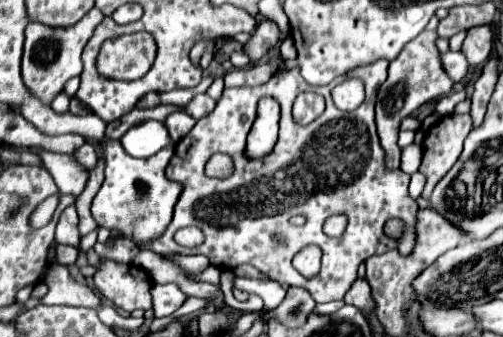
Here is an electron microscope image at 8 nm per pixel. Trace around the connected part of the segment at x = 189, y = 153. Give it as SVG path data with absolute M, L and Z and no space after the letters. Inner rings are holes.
M380 59L346 75L360 77L366 85L366 95L372 95L372 99L366 99L350 113L336 109L330 101L332 87L342 79L336 79L326 87L312 87L302 79L298 69L280 69L260 87L224 89L216 109L202 117L194 129L176 143L166 175L180 181L184 189L174 207L172 223L166 233L150 245L152 251L162 257L170 253L204 255L220 269L236 269L238 265L248 263L282 285L286 283L308 289L316 303L344 299L354 283L358 265L368 257L390 249L398 249L402 255L412 253L418 203L408 195L410 175L400 169L386 171L384 151L374 125L376 91L386 81L386 69L388 63ZM302 91L314 91L326 97L326 111L306 127L292 121L292 103ZM262 97L272 97L280 103L280 135L268 157L250 161L244 157L246 135L256 119L256 105ZM242 115L248 115L244 123ZM214 153L226 153L232 157L234 171L230 177L204 177L204 165ZM336 213L348 215L348 227L340 239L330 239L324 235L322 225L326 217ZM292 215L304 215L306 223L302 227L290 225L288 219ZM392 217L398 217L404 223L400 239L392 239L384 233L384 225ZM186 225L196 225L206 235L206 241L200 247L188 249L174 241L174 233ZM308 243L316 243L324 251L322 269L312 279L304 279L292 267L292 257Z

